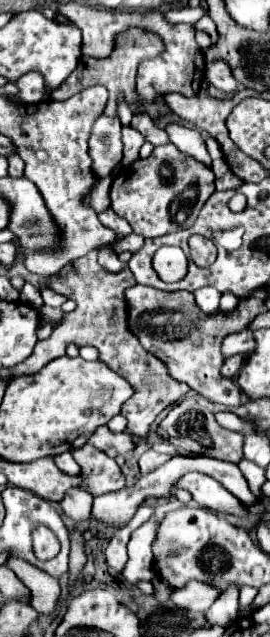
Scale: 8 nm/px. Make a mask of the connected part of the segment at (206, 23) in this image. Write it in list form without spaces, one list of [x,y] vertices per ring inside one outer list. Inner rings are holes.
[[[203,17],[197,21],[196,24],[194,24],[195,30],[205,30],[207,33],[212,36],[212,42],[213,44],[216,44],[218,41],[218,32],[216,29],[216,25],[212,21],[210,17]]]

